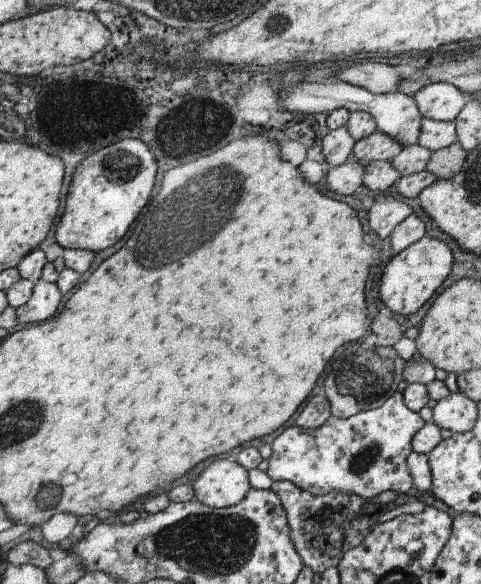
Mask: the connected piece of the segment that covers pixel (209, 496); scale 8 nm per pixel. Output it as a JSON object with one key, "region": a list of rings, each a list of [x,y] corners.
{"region":[[[227,459],[211,462],[192,485],[194,498],[216,509],[239,503],[250,488],[248,471]]]}

